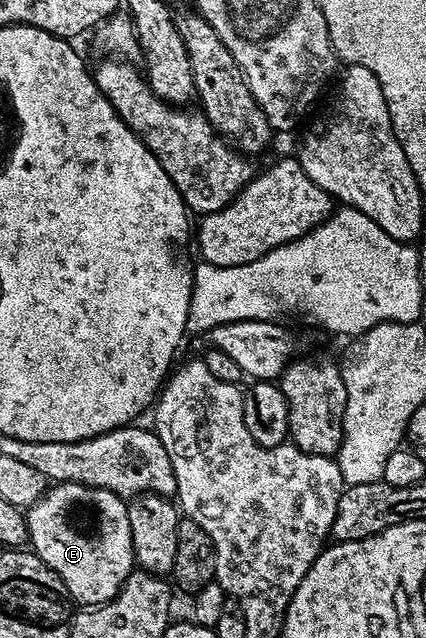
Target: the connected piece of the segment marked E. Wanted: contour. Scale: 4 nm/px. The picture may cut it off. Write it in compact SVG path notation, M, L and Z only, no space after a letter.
M53 484L45 495L28 509L27 523L28 543L32 551L37 553L37 557L48 568L55 570L55 574L59 574L59 578L67 586L70 597L78 605L96 606L115 599L129 573L134 571L129 505L111 490L92 488L86 484Z

